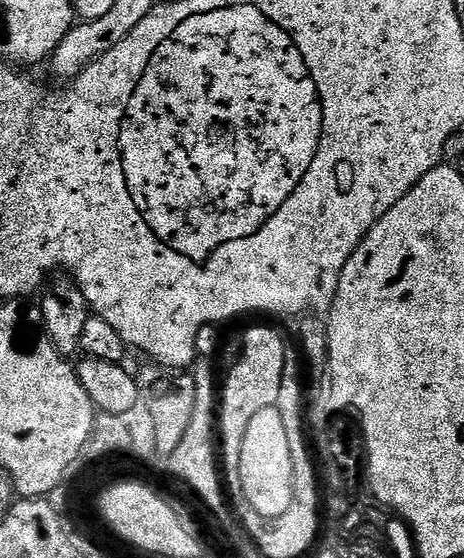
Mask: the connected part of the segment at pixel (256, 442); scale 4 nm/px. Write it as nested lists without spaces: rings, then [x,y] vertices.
[[[277,405],[264,407],[264,411],[259,411],[252,418],[252,423],[248,423],[248,431],[244,431],[244,443],[240,447],[240,483],[237,488],[242,492],[243,499],[259,513],[259,518],[273,519],[284,515],[284,511],[292,507],[292,447],[288,447],[288,434]]]

